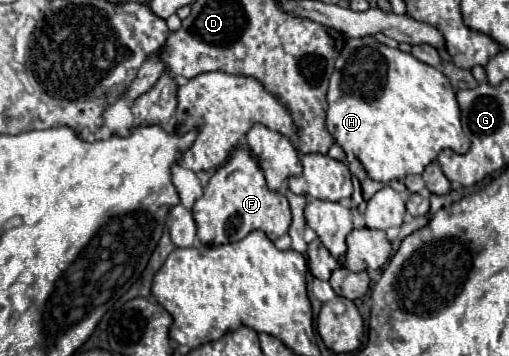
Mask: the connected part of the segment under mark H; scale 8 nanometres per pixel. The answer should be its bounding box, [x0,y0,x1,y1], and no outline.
[326,37,470,183]

